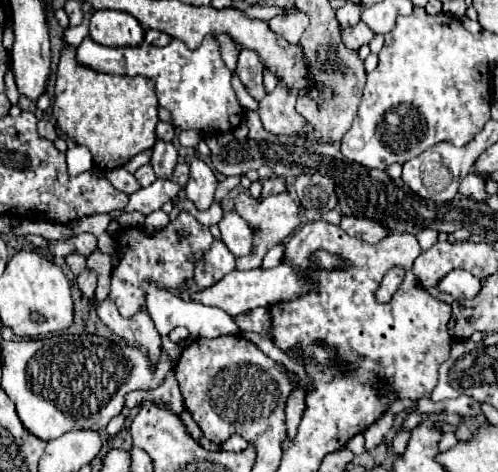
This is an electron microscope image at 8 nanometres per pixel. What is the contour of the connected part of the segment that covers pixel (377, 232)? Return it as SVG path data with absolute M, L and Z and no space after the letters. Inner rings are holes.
M343 216L341 224L339 224L345 232L349 232L349 236L357 236L369 244L377 244L381 242L385 236L391 234L391 230L373 218L357 218L357 216Z

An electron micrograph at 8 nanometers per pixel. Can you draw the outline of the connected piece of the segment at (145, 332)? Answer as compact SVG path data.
M93 298L91 304L97 310L101 322L107 324L107 328L111 328L127 344L145 346L149 350L149 356L153 356L153 360L157 360L159 348L161 348L161 336L155 330L153 320L151 320L151 316L149 316L149 312L145 308L141 308L131 318L123 318L111 298L105 298L101 302L95 302L95 298Z

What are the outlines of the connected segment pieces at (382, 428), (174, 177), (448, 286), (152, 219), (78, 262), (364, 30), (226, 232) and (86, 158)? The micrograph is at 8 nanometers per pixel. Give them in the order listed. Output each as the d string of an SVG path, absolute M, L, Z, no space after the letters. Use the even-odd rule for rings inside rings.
M385 414L379 422L375 422L373 426L369 426L363 436L365 436L365 448L373 450L377 448L382 442L385 434L389 432L391 426L394 425L395 414Z
M177 164L169 180L175 182L175 184L179 184L179 186L185 186L187 180L189 180L189 166L187 164Z
M453 270L449 272L449 276L445 276L445 280L441 280L441 284L437 284L437 288L449 292L453 298L465 300L465 298L475 298L479 294L481 280L465 270Z
M157 210L157 212L153 212L153 214L147 216L143 228L145 228L147 234L155 234L155 232L163 230L167 224L169 224L169 216L163 210Z
M71 252L71 254L65 258L65 262L67 262L67 266L71 268L71 272L73 272L75 276L87 266L87 258L85 258L83 254L79 254L79 252Z
M359 22L353 28L343 30L343 40L353 50L359 50L363 44L369 44L373 40L373 36L375 36L375 32L365 22Z
M227 210L217 226L221 230L223 242L227 244L233 256L239 258L251 252L251 230L235 210Z
M71 144L69 150L67 150L67 166L69 166L69 174L71 174L71 176L77 176L77 174L81 174L81 172L91 170L91 168L93 168L91 152L89 152L85 146Z

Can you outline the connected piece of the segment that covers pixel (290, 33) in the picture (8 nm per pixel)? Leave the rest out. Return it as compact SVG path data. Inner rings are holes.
M289 12L289 14L277 14L269 20L269 28L283 36L287 42L297 44L303 30L309 26L309 18L303 12Z

